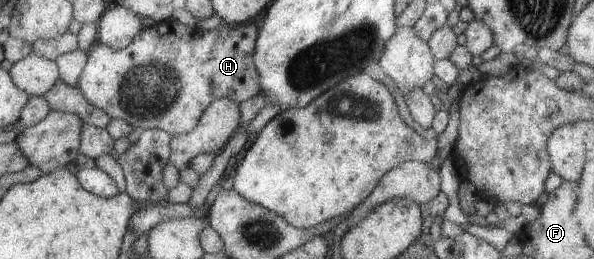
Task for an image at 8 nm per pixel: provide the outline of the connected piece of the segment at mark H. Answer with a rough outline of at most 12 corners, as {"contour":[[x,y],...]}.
{"contour":[[171,20],[86,56],[76,87],[172,136],[260,92],[257,26]]}

